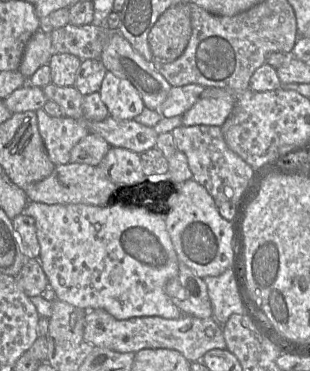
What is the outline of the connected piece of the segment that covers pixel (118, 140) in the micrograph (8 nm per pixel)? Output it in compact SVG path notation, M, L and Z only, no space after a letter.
M108 115L102 121L85 120L89 134L98 134L111 147L120 147L141 154L156 145L158 134L153 127L132 120L117 120Z

